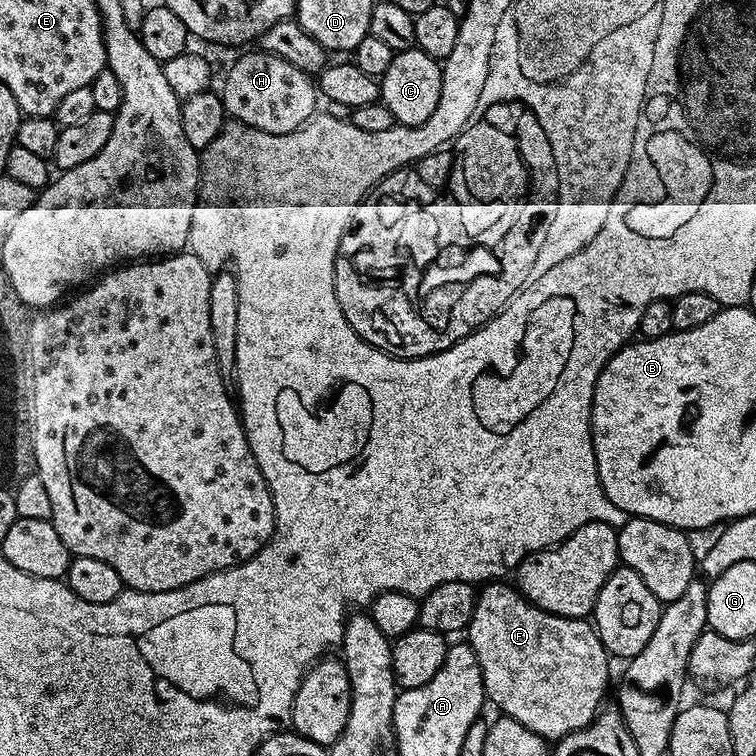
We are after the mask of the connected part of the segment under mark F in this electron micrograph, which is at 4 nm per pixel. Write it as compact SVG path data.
M488 582L477 591L474 618L470 618L466 629L466 643L478 658L484 694L491 707L493 704L501 708L507 719L522 722L526 730L534 730L545 741L555 742L591 724L600 711L608 688L610 654L587 619L550 614L531 604L511 583L504 583L508 582Z

